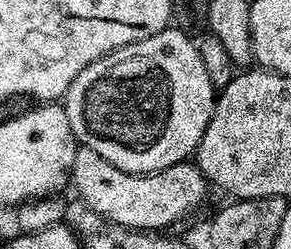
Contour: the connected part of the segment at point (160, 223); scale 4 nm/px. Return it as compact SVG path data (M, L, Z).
M81 146L74 149L70 180L72 181L72 188L74 184L75 190L78 191L75 192L77 199L87 204L96 214L100 214L111 224L119 224L125 228L137 228L139 230L169 229L166 228L169 224L184 219L205 198L206 188L208 189L206 175L198 168L197 163L173 164L159 172L125 172L116 166L112 166L112 162L108 162L108 158L100 158L100 154L96 154L96 150Z

